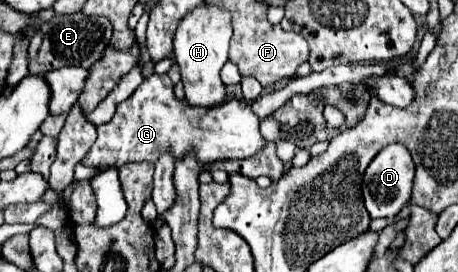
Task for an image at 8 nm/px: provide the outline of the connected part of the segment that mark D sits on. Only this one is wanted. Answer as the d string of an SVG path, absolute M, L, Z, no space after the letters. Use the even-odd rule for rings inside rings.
M390 144L382 148L366 168L362 180L362 196L366 210L370 212L370 218L394 218L404 208L404 204L410 202L412 180L414 180L414 162L408 148L402 144Z

